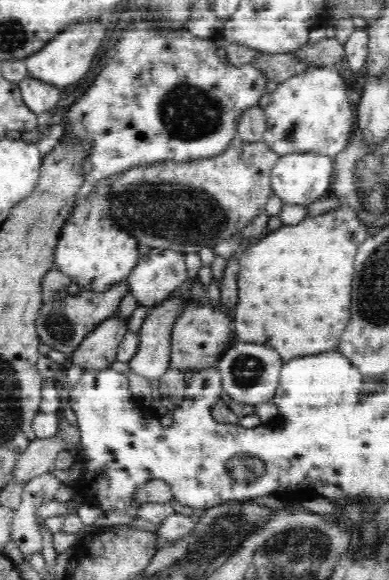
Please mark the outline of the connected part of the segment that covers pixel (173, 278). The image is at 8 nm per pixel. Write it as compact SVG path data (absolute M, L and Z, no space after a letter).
M151 248L127 276L131 295L139 305L152 309L178 290L188 278L185 254Z

